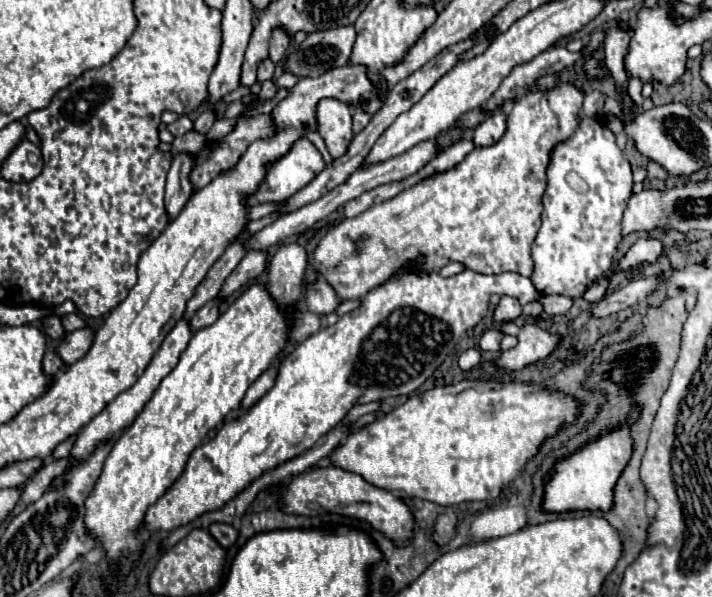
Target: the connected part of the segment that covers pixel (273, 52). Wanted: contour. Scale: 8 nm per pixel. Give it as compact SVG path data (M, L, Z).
M274 28L274 32L272 32L272 36L270 36L270 58L272 58L272 62L280 62L282 58L284 58L284 54L286 54L286 50L288 50L288 34L286 34L286 30L282 30L282 28Z

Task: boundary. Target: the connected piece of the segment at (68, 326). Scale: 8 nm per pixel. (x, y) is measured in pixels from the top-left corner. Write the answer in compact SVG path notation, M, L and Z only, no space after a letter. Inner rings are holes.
M64 314L64 316L62 316L62 326L64 326L66 332L74 332L74 330L78 330L78 328L84 328L86 322L84 322L82 318L78 318L76 314Z

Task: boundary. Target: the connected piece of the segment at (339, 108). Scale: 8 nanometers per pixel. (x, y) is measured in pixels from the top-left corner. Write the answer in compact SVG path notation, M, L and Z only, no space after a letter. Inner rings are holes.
M336 98L320 100L320 104L316 104L316 130L324 138L332 158L340 158L354 138L350 112L350 106Z

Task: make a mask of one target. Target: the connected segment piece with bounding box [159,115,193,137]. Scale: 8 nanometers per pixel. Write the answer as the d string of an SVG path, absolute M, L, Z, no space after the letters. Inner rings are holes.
M182 115L172 124L166 125L161 123L159 129L167 129L175 137L183 136L188 131L193 129L193 122L188 118L188 116Z

